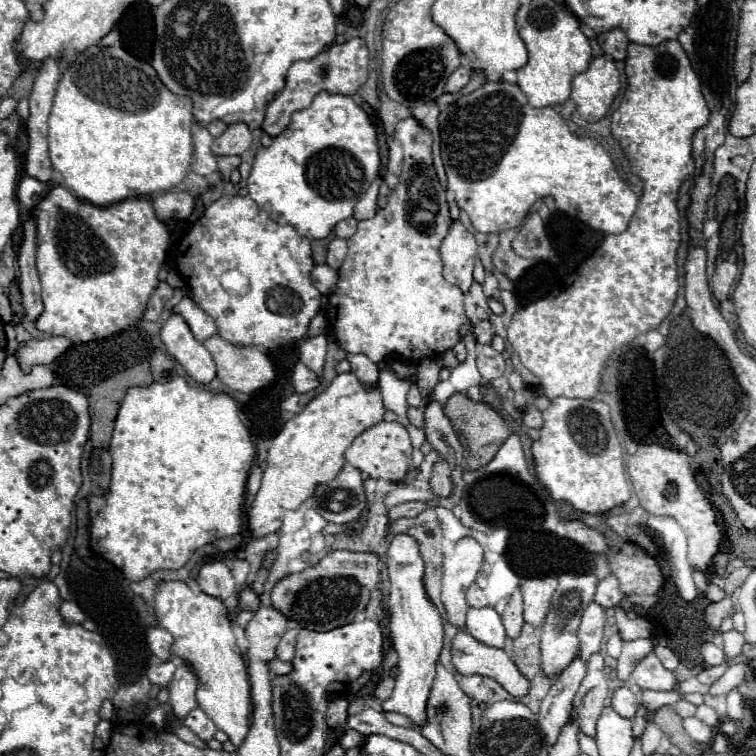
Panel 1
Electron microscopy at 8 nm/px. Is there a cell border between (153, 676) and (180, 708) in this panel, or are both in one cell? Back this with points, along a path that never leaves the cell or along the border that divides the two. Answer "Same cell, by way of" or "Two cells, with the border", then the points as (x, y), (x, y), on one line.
Two cells, with the border (169, 686), (169, 684), (172, 682), (172, 679), (174, 678), (174, 673), (177, 667), (174, 661), (171, 660)

